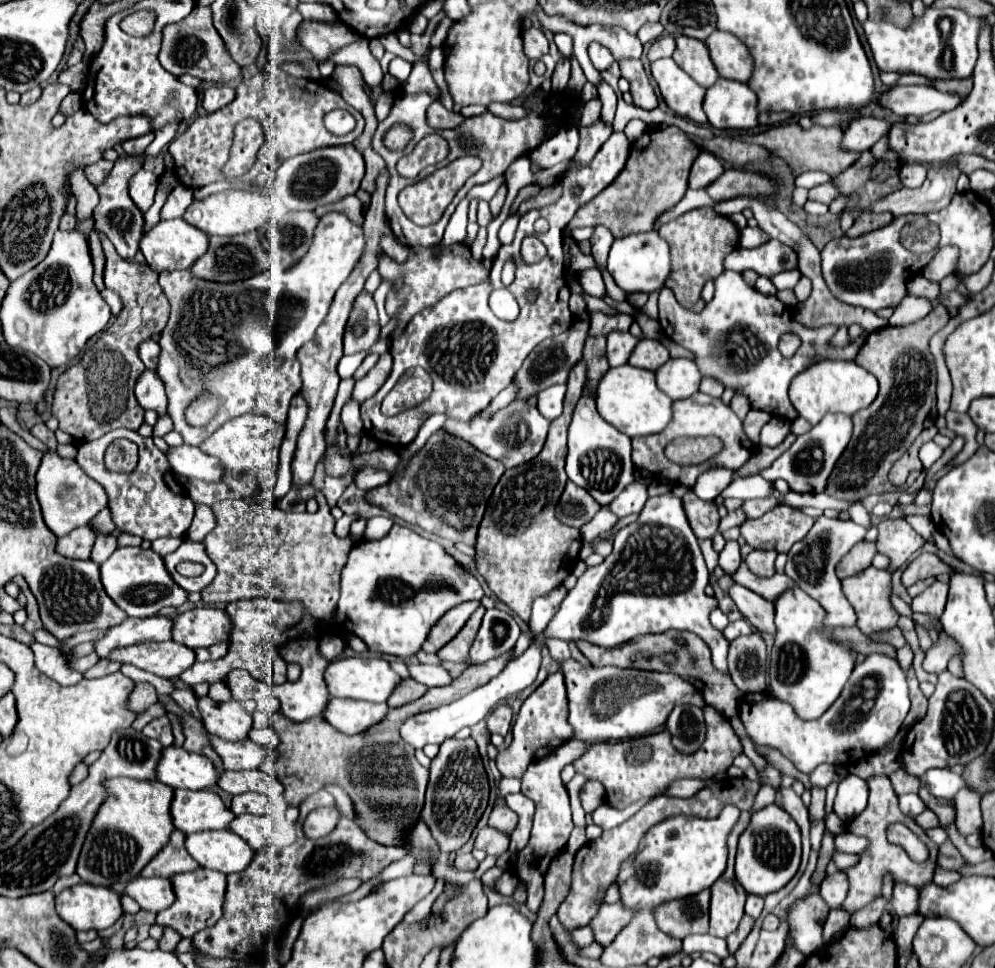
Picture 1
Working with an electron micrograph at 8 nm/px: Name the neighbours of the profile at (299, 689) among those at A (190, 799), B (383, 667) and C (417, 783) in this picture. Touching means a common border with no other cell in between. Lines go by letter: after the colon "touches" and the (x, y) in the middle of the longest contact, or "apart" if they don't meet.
A: apart
B: touches (325, 680)
C: touches (299, 721)

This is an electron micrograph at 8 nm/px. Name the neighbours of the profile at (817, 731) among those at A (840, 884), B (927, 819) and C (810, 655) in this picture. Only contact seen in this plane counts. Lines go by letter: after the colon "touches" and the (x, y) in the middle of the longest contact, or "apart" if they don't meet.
A: apart
B: apart
C: touches (825, 710)

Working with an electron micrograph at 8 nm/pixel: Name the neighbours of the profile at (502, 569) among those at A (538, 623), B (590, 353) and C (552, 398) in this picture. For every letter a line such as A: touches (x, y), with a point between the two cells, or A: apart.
A: touches (536, 597)
B: touches (586, 373)
C: touches (563, 404)

